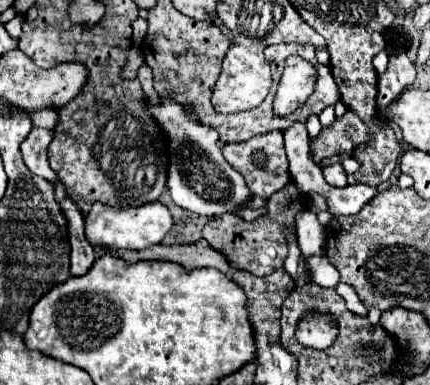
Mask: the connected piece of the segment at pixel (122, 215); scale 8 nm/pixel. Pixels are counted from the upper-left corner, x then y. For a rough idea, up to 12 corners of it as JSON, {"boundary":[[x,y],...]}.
{"boundary":[[161,202],[137,208],[93,204],[85,236],[93,248],[161,244],[171,214]]}

